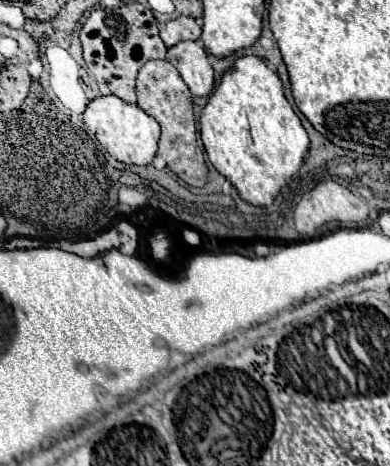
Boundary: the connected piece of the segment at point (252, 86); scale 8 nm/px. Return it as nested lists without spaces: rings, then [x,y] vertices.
[[[252,55],[236,59],[232,69],[224,73],[220,85],[210,95],[210,101],[206,103],[200,115],[200,137],[206,155],[210,163],[216,167],[216,171],[236,187],[240,199],[256,207],[272,205],[280,189],[300,169],[304,161],[304,153],[308,151],[308,135],[284,95],[278,73],[270,71],[260,57],[252,57]]]

